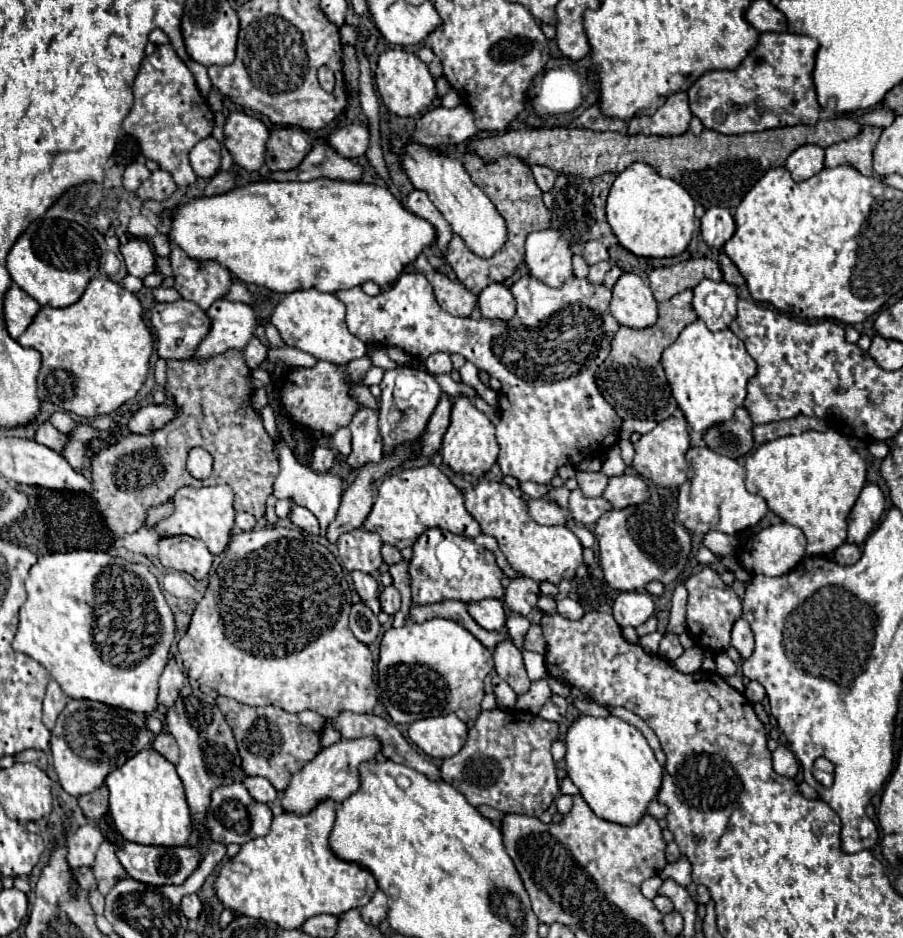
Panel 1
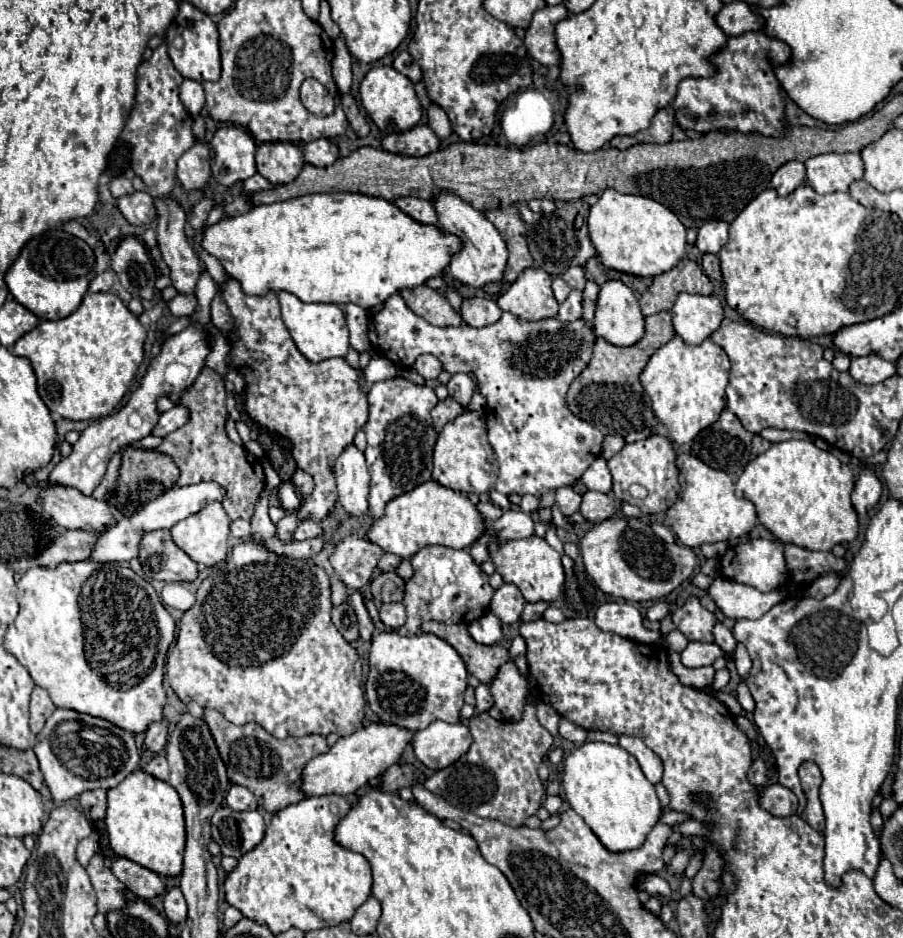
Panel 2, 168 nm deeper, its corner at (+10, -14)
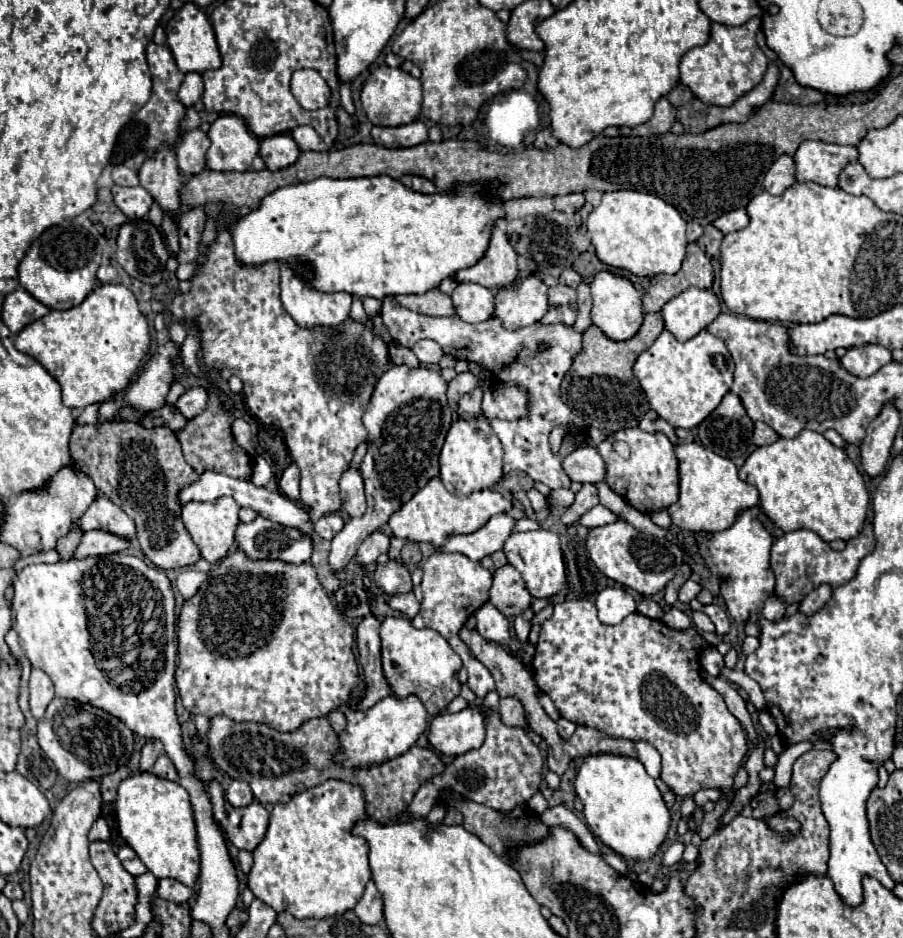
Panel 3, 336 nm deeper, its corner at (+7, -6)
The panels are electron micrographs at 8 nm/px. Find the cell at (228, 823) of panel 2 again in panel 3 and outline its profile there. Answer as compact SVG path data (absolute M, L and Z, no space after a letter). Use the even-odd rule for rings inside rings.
M258 801L246 807L232 809L228 813L228 819L222 823L228 841L234 847L246 851L252 851L264 839L266 827L268 827L268 811Z

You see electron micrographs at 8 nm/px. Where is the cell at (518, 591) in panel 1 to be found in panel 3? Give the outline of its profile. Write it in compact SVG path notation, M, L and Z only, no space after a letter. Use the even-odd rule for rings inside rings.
M504 565L494 571L488 603L492 603L506 617L516 617L530 607L532 595L528 593L522 575L512 565Z

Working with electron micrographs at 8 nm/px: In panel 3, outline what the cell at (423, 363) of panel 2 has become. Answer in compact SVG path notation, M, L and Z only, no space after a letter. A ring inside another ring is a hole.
M422 339L420 343L416 343L416 347L412 351L416 353L416 357L420 359L422 365L436 365L444 355L442 347L430 339Z

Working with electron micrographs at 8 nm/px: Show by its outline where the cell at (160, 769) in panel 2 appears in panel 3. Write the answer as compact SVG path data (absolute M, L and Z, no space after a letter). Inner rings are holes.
M160 755L150 771L152 771L154 775L158 775L158 777L164 777L164 779L170 779L170 781L178 781L178 771L176 771L176 767L174 767L174 763L170 761L168 755Z

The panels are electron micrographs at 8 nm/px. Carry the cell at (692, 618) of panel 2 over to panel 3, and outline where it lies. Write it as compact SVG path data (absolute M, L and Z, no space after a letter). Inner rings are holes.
M692 611L692 623L698 631L708 631L708 633L714 633L714 623L710 621L710 617L702 611Z

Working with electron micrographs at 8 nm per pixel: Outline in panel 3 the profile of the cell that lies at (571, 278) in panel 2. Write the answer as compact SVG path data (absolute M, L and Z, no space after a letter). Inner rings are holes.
M564 269L558 281L564 283L564 285L568 285L568 287L578 287L582 283L582 277L574 269Z

